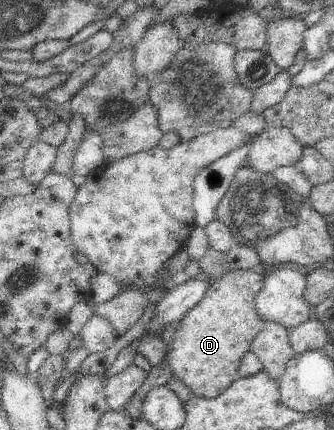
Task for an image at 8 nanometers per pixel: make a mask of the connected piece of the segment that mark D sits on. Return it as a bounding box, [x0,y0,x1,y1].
[165,270,267,398]

